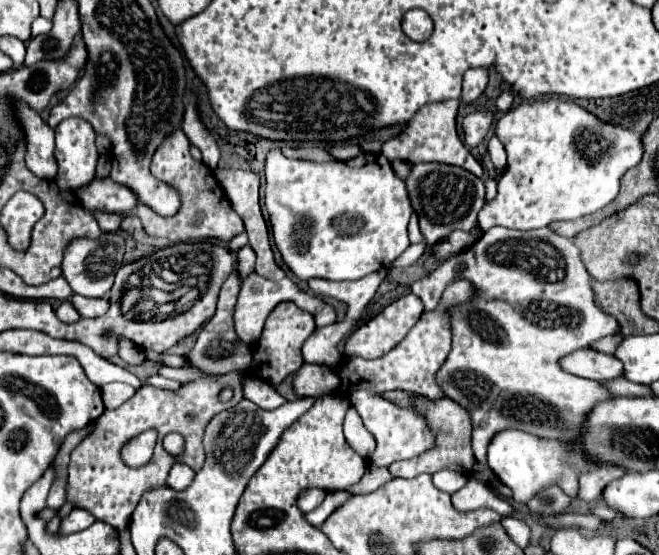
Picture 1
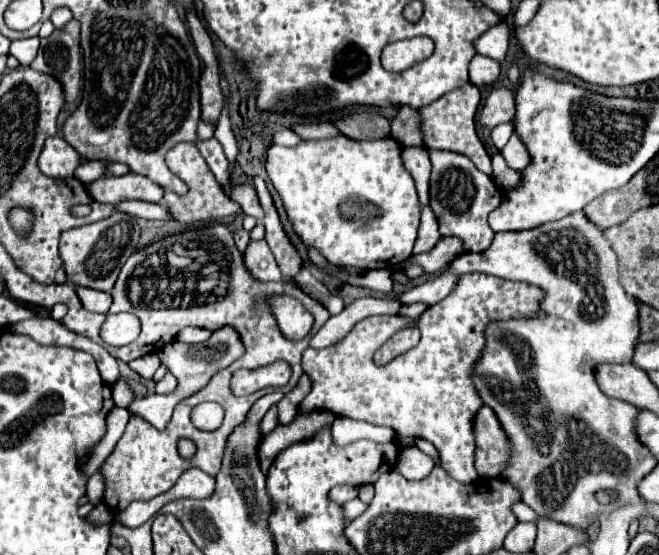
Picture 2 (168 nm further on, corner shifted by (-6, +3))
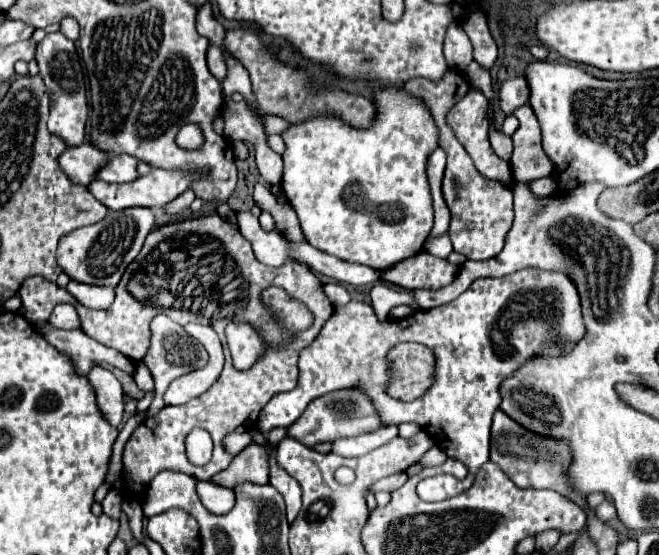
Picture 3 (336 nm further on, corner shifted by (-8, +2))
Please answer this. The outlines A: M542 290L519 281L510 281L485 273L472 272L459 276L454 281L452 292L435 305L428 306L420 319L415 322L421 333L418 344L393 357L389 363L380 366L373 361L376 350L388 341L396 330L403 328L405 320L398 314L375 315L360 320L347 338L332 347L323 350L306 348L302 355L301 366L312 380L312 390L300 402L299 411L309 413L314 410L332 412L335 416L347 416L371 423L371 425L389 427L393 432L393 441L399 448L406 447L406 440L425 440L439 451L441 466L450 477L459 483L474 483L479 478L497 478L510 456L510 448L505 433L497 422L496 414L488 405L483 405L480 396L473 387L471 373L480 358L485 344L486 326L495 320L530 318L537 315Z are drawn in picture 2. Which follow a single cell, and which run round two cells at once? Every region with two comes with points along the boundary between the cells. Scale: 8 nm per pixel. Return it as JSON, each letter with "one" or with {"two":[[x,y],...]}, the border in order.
{"A":{"two":[[482,403],[472,420],[472,433],[474,437],[473,466],[479,477]]}}

